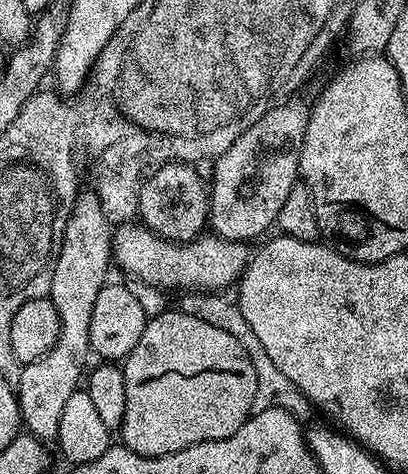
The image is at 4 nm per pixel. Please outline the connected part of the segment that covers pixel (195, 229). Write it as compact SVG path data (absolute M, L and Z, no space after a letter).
M168 162L151 171L140 188L138 218L149 230L167 242L193 242L208 226L210 190L195 165Z

